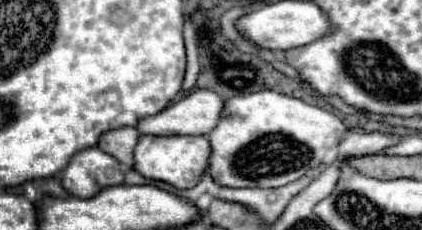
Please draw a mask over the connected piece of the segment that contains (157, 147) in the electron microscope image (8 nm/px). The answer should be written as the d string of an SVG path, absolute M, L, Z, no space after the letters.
M142 135L134 149L134 169L148 179L164 181L176 189L192 189L198 177L206 171L206 161L210 159L210 141L206 137L154 137Z

